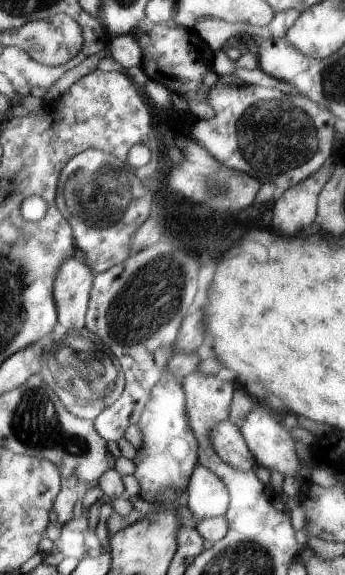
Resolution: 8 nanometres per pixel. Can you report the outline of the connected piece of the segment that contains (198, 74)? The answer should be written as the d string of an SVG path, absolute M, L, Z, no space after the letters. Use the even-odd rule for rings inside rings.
M146 17L134 33L137 42L143 47L142 65L150 79L162 83L170 93L179 93L190 102L190 111L197 119L207 120L217 114L217 109L209 102L209 91L204 85L204 77L213 71L215 50L208 45L199 32L184 26L168 27L157 24Z

